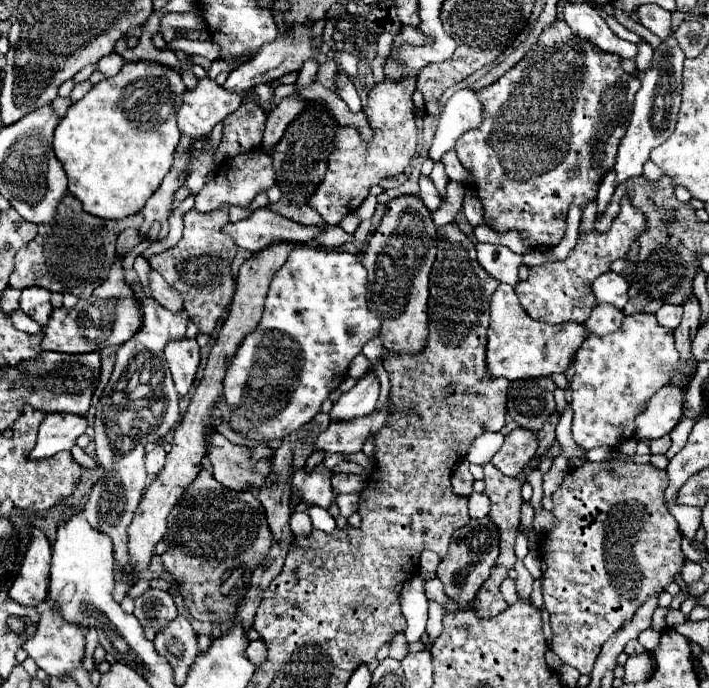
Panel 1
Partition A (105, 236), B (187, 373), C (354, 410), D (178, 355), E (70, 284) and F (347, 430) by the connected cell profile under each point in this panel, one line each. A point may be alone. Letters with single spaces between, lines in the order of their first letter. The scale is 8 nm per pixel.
A E
B D
C
F

